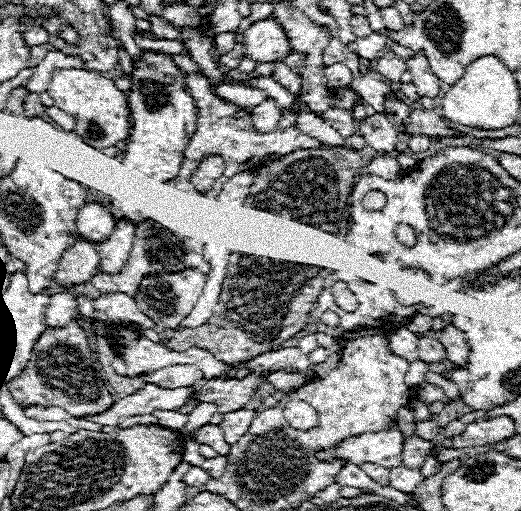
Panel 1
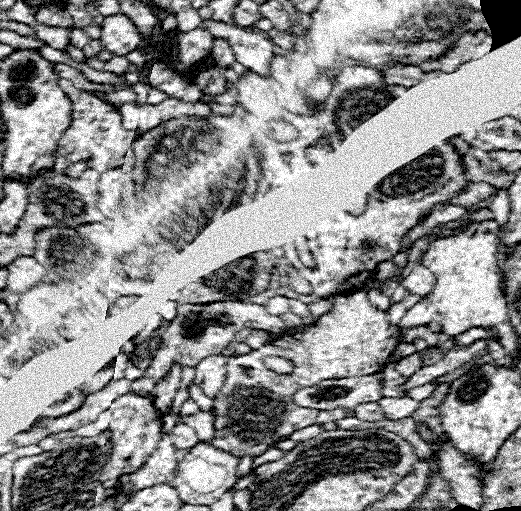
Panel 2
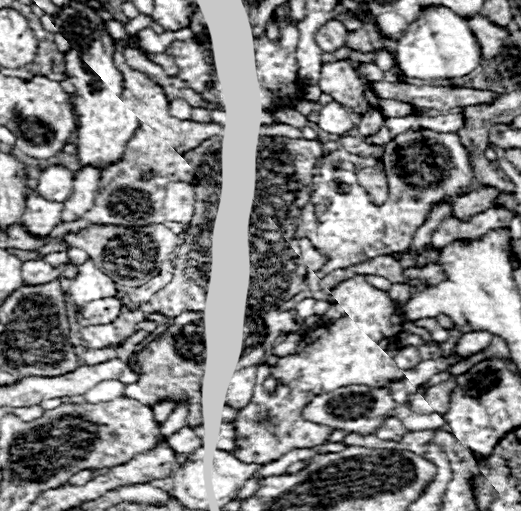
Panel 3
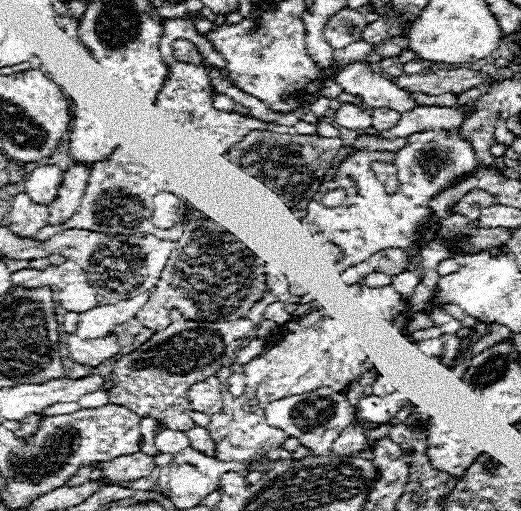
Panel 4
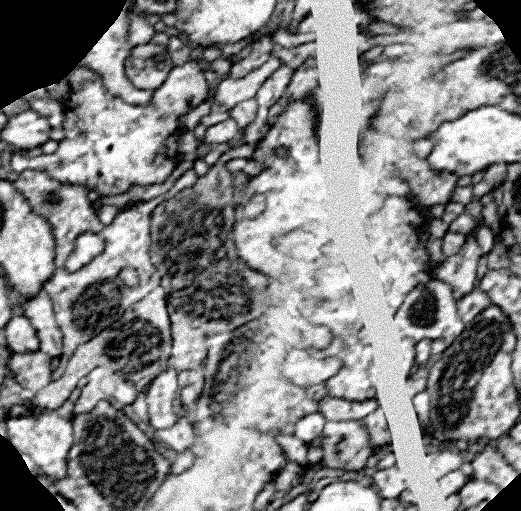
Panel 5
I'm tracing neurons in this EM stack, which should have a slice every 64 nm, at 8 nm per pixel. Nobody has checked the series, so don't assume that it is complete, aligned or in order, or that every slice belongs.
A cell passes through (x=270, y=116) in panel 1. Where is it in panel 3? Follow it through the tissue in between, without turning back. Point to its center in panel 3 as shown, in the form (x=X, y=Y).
(x=180, y=108)

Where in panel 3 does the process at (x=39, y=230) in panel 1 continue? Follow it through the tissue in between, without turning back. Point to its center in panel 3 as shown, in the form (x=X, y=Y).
(x=0, y=189)

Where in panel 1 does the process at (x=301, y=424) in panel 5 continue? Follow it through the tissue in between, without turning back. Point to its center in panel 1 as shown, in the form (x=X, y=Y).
(x=196, y=476)

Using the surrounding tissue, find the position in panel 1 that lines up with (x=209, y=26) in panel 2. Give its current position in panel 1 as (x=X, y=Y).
(x=353, y=63)

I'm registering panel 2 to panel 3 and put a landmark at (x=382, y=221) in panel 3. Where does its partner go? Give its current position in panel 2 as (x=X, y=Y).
(x=367, y=231)

